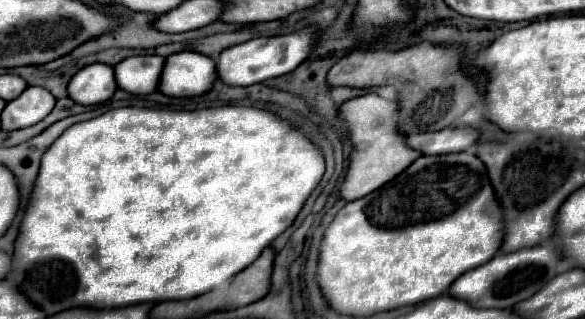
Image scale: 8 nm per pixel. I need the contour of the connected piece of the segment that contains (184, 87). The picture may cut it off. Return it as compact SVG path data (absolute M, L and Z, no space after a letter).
M184 50L166 58L160 92L172 98L202 96L212 90L216 78L216 62L212 58Z

